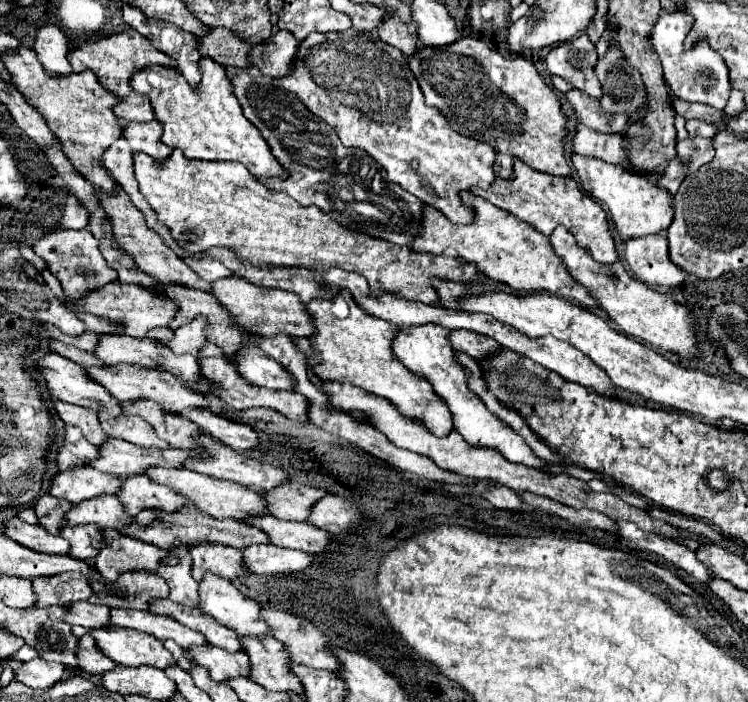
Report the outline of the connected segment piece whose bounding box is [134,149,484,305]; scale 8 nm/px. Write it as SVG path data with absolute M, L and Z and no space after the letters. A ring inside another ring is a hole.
M174 149L174 153L162 163L156 163L144 153L138 153L134 155L134 169L136 169L136 179L140 183L140 193L148 199L148 203L154 205L158 219L164 221L164 225L170 229L176 243L190 253L206 251L210 247L230 247L244 259L254 259L254 257L260 257L264 261L268 259L268 263L274 267L312 267L318 271L340 267L344 271L354 271L354 273L364 275L368 279L371 293L378 296L384 293L396 295L407 285L423 287L420 301L428 305L440 305L436 289L430 289L432 279L446 279L446 281L456 281L462 285L484 281L484 275L478 271L478 267L474 267L474 263L466 263L464 259L460 259L454 249L446 249L444 255L440 257L430 255L430 253L416 253L408 247L398 247L384 239L376 239L366 233L356 233L352 229L346 229L338 225L334 219L330 219L318 207L302 207L298 201L294 201L286 193L268 189L250 171L246 171L242 163L186 159L182 151Z

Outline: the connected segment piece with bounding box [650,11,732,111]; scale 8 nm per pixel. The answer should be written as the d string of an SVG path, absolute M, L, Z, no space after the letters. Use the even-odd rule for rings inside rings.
M686 11L662 15L654 27L654 37L650 39L650 45L658 53L662 65L664 65L664 79L676 97L680 97L684 101L704 103L704 105L710 105L710 107L716 107L722 111L730 97L730 91L732 91L730 79L728 79L728 67L720 59L718 51L714 51L706 43L706 39L700 39L698 43L694 43L694 47L690 51L684 49L684 39L690 33L692 23L694 23L694 19L690 19L690 15L686 15Z

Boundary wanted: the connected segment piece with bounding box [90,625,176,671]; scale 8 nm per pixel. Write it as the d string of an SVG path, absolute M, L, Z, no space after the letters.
M116 625L92 629L90 633L96 637L102 653L126 667L150 665L164 671L164 667L176 665L172 653L166 651L162 641L154 639L152 635L142 635L138 631L130 631Z

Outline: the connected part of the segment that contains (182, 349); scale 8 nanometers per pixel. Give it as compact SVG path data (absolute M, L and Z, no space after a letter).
M196 317L194 321L190 321L190 323L182 325L182 327L176 327L176 329L174 329L174 337L172 337L170 341L158 341L158 339L154 339L154 341L160 343L160 345L166 345L168 349L172 349L174 355L182 355L182 353L198 355L200 347L206 343L206 337L204 337L204 321L200 321L200 317Z

